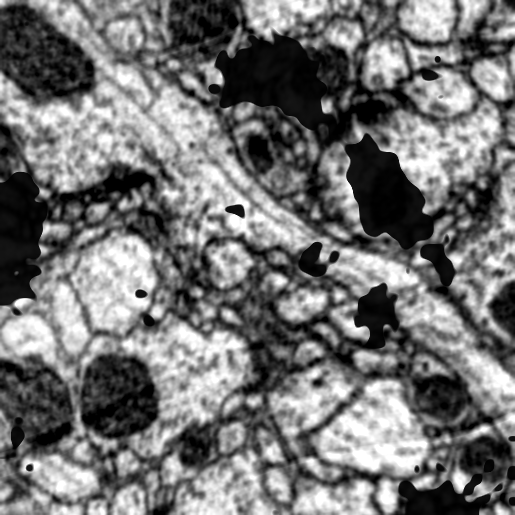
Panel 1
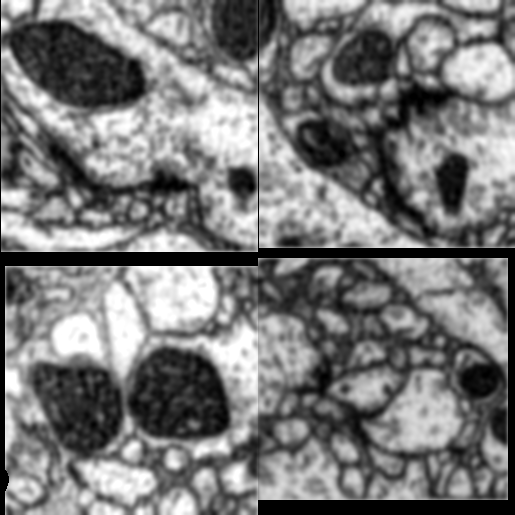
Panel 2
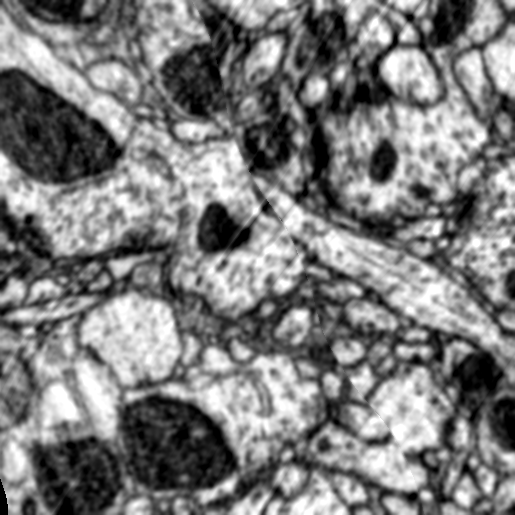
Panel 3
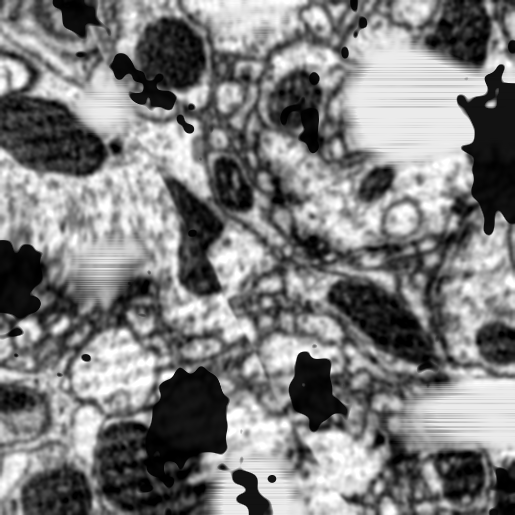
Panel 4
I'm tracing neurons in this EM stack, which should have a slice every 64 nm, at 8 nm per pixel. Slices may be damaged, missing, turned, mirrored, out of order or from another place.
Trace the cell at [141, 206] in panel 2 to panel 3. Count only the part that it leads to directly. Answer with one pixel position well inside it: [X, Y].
[102, 282]

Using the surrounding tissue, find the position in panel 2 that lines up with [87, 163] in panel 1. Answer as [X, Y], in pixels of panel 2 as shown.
[133, 162]

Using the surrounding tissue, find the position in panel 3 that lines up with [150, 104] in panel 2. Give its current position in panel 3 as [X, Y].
[123, 168]

